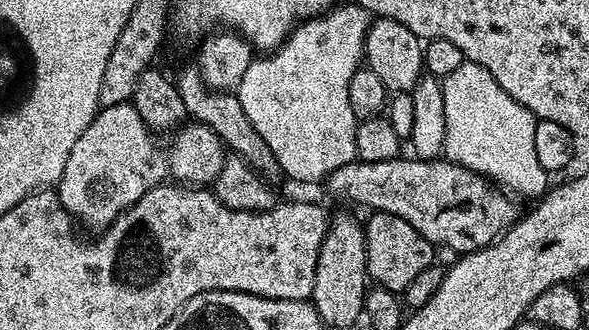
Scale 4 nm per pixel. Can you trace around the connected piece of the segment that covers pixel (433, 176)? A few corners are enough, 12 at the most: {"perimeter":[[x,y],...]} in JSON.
{"perimeter":[[444,157],[345,164],[329,191],[456,253],[517,222],[514,200]]}

